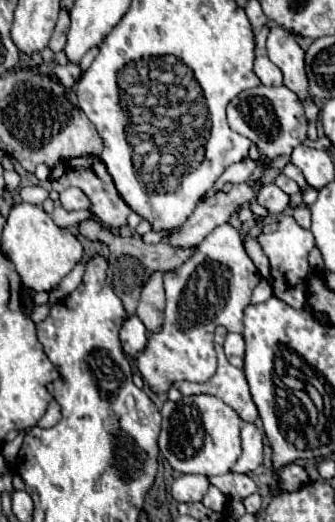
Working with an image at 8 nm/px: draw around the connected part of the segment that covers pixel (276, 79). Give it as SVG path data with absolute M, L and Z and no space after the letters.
M256 57L254 71L264 85L282 85L282 71L268 57Z

